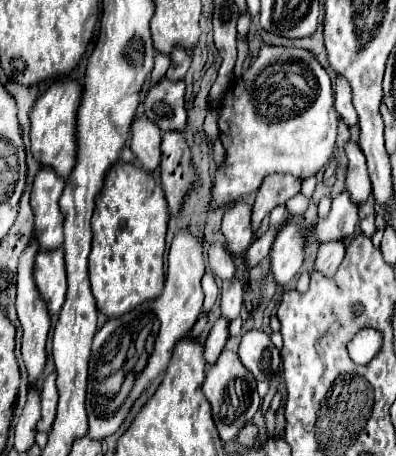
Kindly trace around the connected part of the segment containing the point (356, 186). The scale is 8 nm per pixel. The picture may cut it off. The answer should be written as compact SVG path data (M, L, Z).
M352 141L346 143L344 151L348 157L346 187L350 191L352 201L358 201L358 205L360 205L372 195L372 185L370 185L370 177L368 177L368 169L366 169L366 157L364 157L360 145L352 143Z

